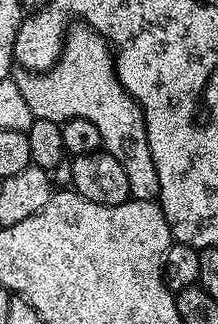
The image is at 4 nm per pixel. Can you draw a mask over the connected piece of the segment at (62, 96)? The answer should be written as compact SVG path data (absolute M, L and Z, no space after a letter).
M74 24L67 29L62 39L62 53L58 55L58 62L51 70L41 72L22 72L17 75L16 81L20 93L24 95L24 104L32 108L35 118L52 120L63 124L70 118L83 117L96 124L97 131L102 137L101 149L107 154L116 156L128 175L128 188L131 199L139 202L152 202L160 192L160 180L156 176L156 164L152 164L152 148L148 148L148 132L144 112L140 104L120 84L114 68L115 55L112 53L111 43L107 42L97 30L85 24Z

